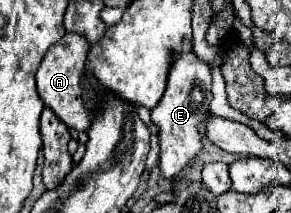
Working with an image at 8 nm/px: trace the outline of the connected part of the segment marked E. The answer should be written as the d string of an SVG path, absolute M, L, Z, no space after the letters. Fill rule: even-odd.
M181 54L169 72L167 90L161 102L151 110L151 120L159 126L159 168L163 178L179 174L203 148L203 126L209 120L211 102L211 66L195 54Z

